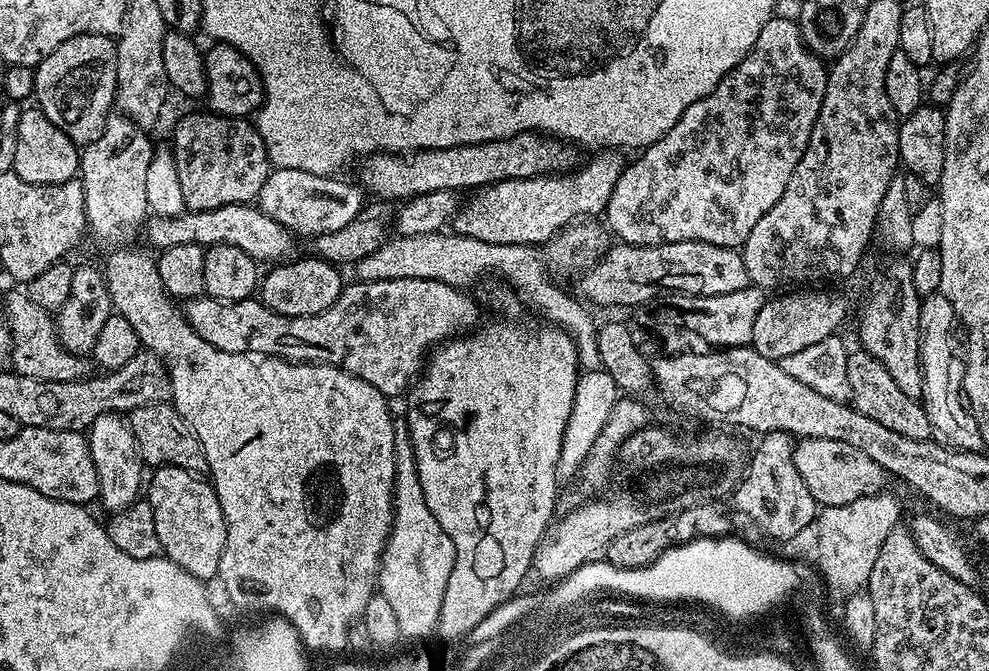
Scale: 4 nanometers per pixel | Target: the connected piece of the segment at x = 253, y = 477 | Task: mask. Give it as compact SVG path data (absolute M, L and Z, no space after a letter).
M120 248L117 252L110 253L108 261L102 264L104 281L108 284L113 309L119 316L126 318L130 326L134 326L134 334L138 334L141 345L163 360L172 383L170 403L190 426L202 446L202 454L208 463L206 472L222 506L226 522L226 546L222 550L218 580L224 583L224 592L234 607L241 608L244 612L275 613L277 617L287 619L309 653L340 652L348 644L348 624L363 615L366 602L370 602L370 598L377 591L384 541L392 528L392 491L396 485L396 467L392 425L394 416L393 413L388 413L389 401L381 396L374 386L370 386L370 382L332 364L298 364L295 360L267 356L264 352L220 352L210 346L210 342L203 340L189 326L187 315L181 309L180 312L176 309L177 301L165 292L162 278L158 278L157 257L151 251L148 252L143 252L140 248Z

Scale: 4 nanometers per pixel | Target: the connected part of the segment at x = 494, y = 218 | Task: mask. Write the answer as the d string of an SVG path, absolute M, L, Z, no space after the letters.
M600 150L585 168L573 167L561 174L534 176L530 179L499 180L473 191L469 200L465 199L460 209L452 215L450 228L453 233L466 238L476 238L494 244L543 245L552 240L560 231L572 223L585 218L596 218L607 211L610 194L618 178L624 173L626 160L616 150Z

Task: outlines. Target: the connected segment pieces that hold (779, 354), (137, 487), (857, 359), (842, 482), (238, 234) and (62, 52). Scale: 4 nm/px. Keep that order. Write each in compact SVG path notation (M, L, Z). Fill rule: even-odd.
M788 294L765 301L754 322L751 349L767 360L779 362L828 336L835 335L844 320L843 302L828 294Z
M104 412L94 418L91 428L87 429L90 458L94 458L94 470L98 474L98 504L108 514L121 512L124 508L136 503L146 484L146 465L140 459L140 451L132 428L123 415L115 412Z
M863 350L849 351L846 358L846 378L850 378L850 403L866 418L874 418L874 422L887 426L889 430L904 435L905 438L918 438L919 440L933 439L930 418L926 418L923 403L917 397L906 394L890 378L890 370L878 362L871 354Z
M830 438L801 439L796 446L794 466L798 466L798 474L802 474L806 490L810 490L817 505L824 508L846 506L846 502L872 496L875 492L883 492L887 485L884 483L889 483L890 480L882 466L878 466L874 458L862 454L858 446L850 446L850 442L834 442Z
M251 203L218 206L218 210L198 210L197 212L185 210L181 216L149 219L146 224L146 232L147 228L148 240L153 244L151 247L156 250L179 244L201 246L225 244L226 246L238 246L238 250L246 250L246 254L250 254L250 258L254 258L257 262L264 262L264 260L284 262L293 255L294 237L292 233L278 226L274 218L270 218L258 206L253 206Z
M98 34L75 36L62 42L62 46L58 46L58 50L54 50L41 64L36 65L34 71L34 100L46 114L46 118L50 118L50 122L54 122L54 126L58 126L58 130L62 130L78 146L90 145L98 139L116 99L116 40Z

